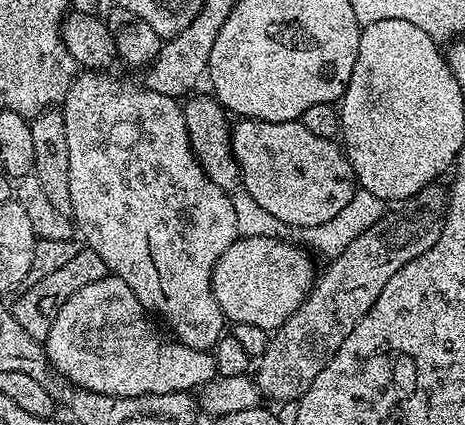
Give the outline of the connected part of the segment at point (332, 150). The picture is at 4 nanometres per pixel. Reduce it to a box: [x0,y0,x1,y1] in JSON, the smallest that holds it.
[232,118,359,228]

